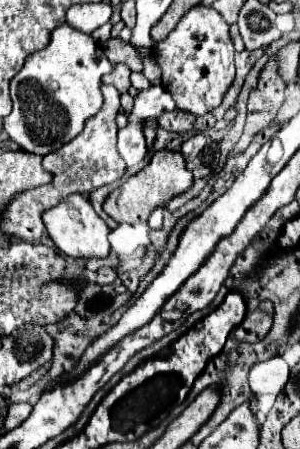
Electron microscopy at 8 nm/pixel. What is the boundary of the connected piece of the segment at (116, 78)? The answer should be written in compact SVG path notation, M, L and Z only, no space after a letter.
M116 65L114 71L106 77L102 77L104 85L114 85L120 93L128 93L130 89L130 67L128 65Z

